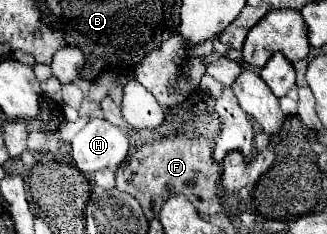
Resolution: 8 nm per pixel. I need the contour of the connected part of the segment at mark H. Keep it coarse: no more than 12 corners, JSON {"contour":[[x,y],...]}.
{"contour":[[91,119],[73,139],[83,175],[117,169],[129,151],[125,131]]}

